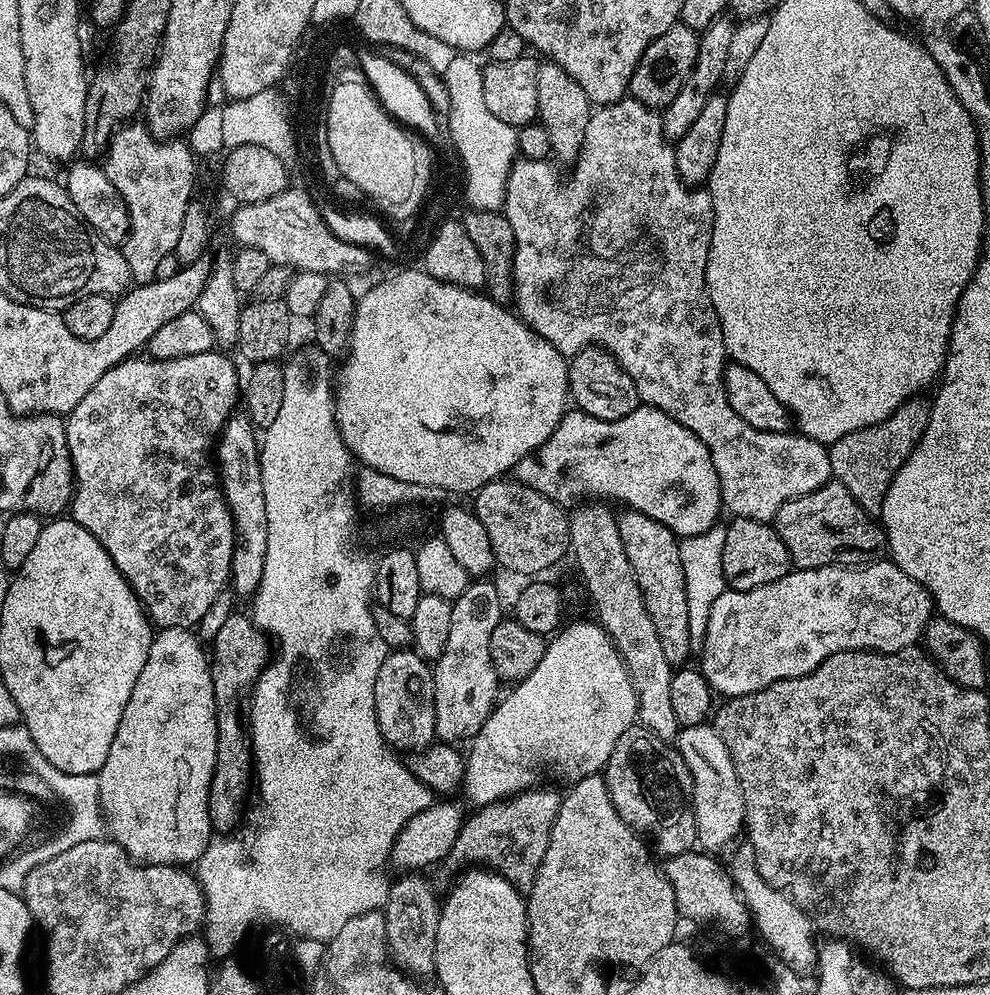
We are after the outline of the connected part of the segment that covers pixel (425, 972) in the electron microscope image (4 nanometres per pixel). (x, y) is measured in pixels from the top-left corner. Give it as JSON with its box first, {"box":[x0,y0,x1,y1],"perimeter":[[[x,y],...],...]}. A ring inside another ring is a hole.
{"box":[382,874,441,978],"perimeter":[[[404,874],[401,880],[393,879],[388,890],[388,901],[382,909],[384,914],[384,935],[386,952],[391,963],[401,972],[413,978],[428,978],[436,971],[436,939],[438,938],[438,918],[441,901],[436,900],[436,892],[424,874]]]}

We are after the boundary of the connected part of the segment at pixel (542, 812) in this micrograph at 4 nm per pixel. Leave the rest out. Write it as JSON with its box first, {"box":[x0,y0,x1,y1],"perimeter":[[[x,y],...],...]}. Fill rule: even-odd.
{"box":[442,787,561,889],"perimeter":[[[555,787],[527,788],[525,792],[509,796],[506,800],[477,807],[473,811],[476,813],[473,816],[469,815],[461,824],[460,833],[458,838],[454,838],[450,854],[442,861],[443,867],[459,873],[461,870],[479,866],[489,872],[497,872],[515,888],[531,889],[538,874],[538,866],[542,866],[546,846],[550,842],[554,818],[558,818],[560,809],[561,793],[556,793],[552,788]]]}

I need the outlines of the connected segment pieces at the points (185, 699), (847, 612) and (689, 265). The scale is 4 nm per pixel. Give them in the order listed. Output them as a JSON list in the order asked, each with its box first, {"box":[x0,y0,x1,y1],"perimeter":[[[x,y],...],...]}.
[{"box":[96,628,218,865],"perimeter":[[[192,628],[159,629],[152,637],[146,666],[142,666],[142,674],[138,674],[138,682],[134,682],[134,691],[130,694],[130,702],[126,702],[126,710],[122,710],[122,722],[118,722],[118,734],[114,734],[114,742],[110,742],[110,754],[106,754],[106,762],[101,766],[96,776],[98,790],[100,791],[100,809],[104,811],[107,835],[122,846],[124,855],[129,860],[142,864],[195,865],[202,854],[202,850],[206,850],[206,846],[211,842],[214,835],[210,814],[208,813],[208,795],[210,794],[210,782],[214,774],[217,750],[218,722],[216,721],[214,682],[212,681],[209,653],[206,651],[199,635]]]},{"box":[698,558,933,698],"perimeter":[[[880,558],[863,566],[831,564],[821,568],[796,568],[778,582],[754,590],[725,590],[714,598],[702,641],[698,667],[713,693],[731,698],[754,694],[774,682],[813,672],[826,658],[839,652],[897,652],[913,647],[933,619],[932,595],[891,559]]]},{"box":[502,98,833,522],"perimeter":[[[625,98],[597,107],[593,111],[590,122],[586,126],[586,138],[582,138],[580,153],[571,165],[572,177],[568,181],[560,180],[560,176],[545,160],[517,159],[508,170],[508,181],[504,191],[504,207],[502,215],[510,222],[510,230],[514,230],[516,249],[512,259],[512,300],[515,311],[529,328],[535,330],[550,346],[554,346],[565,358],[580,353],[583,348],[599,346],[614,357],[622,366],[622,370],[634,382],[641,401],[653,404],[658,410],[670,414],[682,426],[686,426],[704,443],[710,458],[714,462],[714,470],[720,483],[720,503],[725,509],[732,511],[733,517],[741,516],[751,520],[765,522],[775,521],[778,510],[786,503],[799,496],[810,494],[833,479],[828,448],[816,440],[795,431],[763,432],[754,430],[730,406],[724,393],[724,365],[726,353],[722,326],[718,322],[718,314],[710,302],[710,294],[706,286],[706,262],[710,254],[712,227],[714,226],[714,210],[712,195],[707,187],[689,186],[678,174],[676,165],[676,149],[673,141],[664,133],[664,117],[657,109],[647,108],[642,102]]]}]

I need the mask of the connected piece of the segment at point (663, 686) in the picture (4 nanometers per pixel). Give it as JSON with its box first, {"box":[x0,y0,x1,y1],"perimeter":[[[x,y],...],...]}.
{"box":[568,503,681,741],"perimeter":[[[588,503],[592,504],[584,504],[581,508],[573,507],[568,516],[570,556],[576,559],[576,564],[580,567],[584,588],[592,599],[593,610],[596,611],[595,619],[614,642],[630,674],[639,723],[659,740],[675,741],[681,726],[678,718],[674,718],[674,709],[670,703],[670,682],[674,665],[666,662],[662,642],[654,630],[654,622],[646,611],[646,604],[642,602],[642,592],[638,590],[630,558],[626,558],[622,534],[616,525],[617,517],[611,516],[603,508],[603,503]]]}

